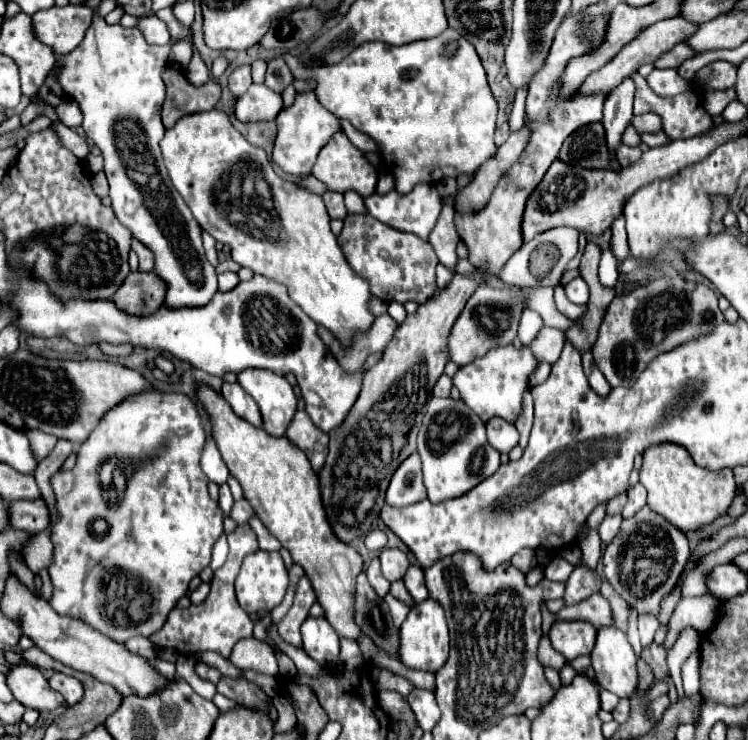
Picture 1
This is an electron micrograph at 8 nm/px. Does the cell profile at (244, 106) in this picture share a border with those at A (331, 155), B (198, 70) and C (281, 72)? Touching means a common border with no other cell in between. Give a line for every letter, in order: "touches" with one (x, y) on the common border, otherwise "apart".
A: apart
B: apart
C: touches (272, 90)

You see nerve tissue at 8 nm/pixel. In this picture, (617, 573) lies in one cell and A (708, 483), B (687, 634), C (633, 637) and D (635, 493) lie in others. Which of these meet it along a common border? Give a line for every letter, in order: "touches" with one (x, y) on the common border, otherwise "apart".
A: touches (665, 520)
B: apart
C: touches (635, 609)
D: touches (635, 513)

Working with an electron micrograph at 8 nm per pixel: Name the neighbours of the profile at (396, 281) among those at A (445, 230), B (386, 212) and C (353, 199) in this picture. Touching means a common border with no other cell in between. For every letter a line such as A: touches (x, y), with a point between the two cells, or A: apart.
A: touches (433, 250)
B: touches (396, 228)
C: touches (356, 212)

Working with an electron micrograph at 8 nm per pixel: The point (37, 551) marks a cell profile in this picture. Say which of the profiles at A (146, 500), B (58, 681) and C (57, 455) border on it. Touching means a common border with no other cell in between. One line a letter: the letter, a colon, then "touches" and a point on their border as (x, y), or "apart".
A: touches (53, 548)
B: apart
C: apart

